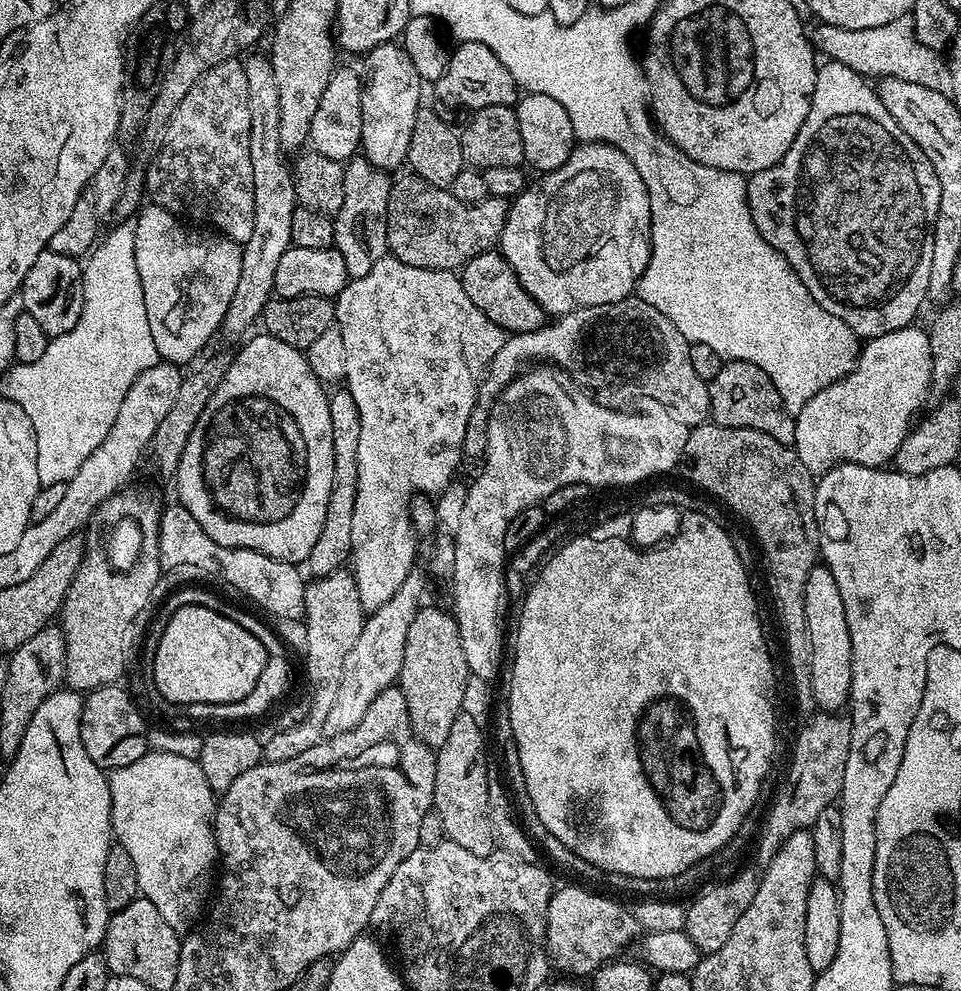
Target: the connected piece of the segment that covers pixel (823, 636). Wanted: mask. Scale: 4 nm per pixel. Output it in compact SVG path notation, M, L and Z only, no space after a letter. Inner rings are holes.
M820 562L810 570L810 578L806 578L806 626L810 630L810 686L814 690L814 702L817 709L822 712L839 713L847 709L850 704L852 694L852 647L850 646L850 626L846 626L846 606L842 606L842 594L838 594L838 582L834 579L834 574L830 574L828 565Z

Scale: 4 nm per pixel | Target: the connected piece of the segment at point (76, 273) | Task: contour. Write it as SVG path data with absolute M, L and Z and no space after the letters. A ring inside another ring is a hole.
M47 250L38 254L19 293L24 297L24 311L37 320L38 326L46 330L49 338L74 330L84 305L84 270L81 261L75 256L54 254Z

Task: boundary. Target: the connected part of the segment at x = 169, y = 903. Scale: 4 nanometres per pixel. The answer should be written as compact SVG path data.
M149 750L142 758L138 758L138 762L111 769L106 780L106 790L112 803L114 840L123 846L126 854L130 854L130 859L134 861L140 896L154 902L154 907L160 911L162 918L166 918L167 924L174 926L176 932L187 934L193 931L209 903L210 893L214 888L212 867L217 867L218 864L214 827L218 800L206 782L206 774L202 774L196 760L182 758L182 754Z

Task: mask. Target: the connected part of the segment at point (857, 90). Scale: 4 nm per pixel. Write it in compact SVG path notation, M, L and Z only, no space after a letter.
M825 59L816 70L810 114L806 114L806 122L802 122L802 130L798 130L790 150L786 150L782 162L761 172L753 172L747 177L748 205L754 218L754 226L758 226L758 234L762 234L762 238L766 238L766 242L770 242L770 246L774 246L774 250L778 250L786 258L786 262L790 262L798 278L802 278L802 286L810 290L814 302L818 302L822 310L834 314L834 318L842 318L842 322L846 322L846 326L850 326L850 330L854 330L861 338L890 334L899 328L909 327L915 321L912 319L919 314L920 307L926 304L930 286L930 262L934 250L934 222L938 218L940 197L938 178L926 154L922 154L910 134L906 134L902 126L898 126L898 122L890 118L890 110L882 106L879 91L867 83L871 84L850 66Z

